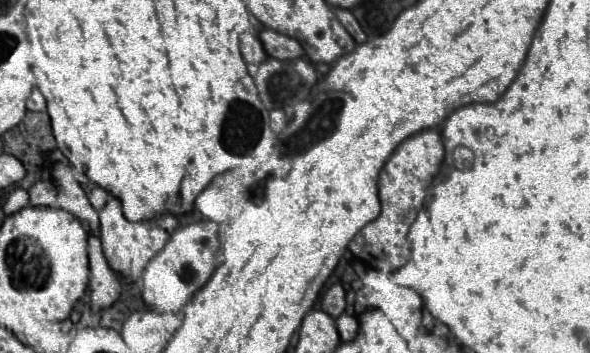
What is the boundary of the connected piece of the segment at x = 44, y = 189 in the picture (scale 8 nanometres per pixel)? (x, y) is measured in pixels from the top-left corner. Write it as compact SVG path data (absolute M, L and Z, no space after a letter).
M37 181L29 189L29 205L51 207L55 203L57 203L57 197L55 197L55 187L51 181Z

